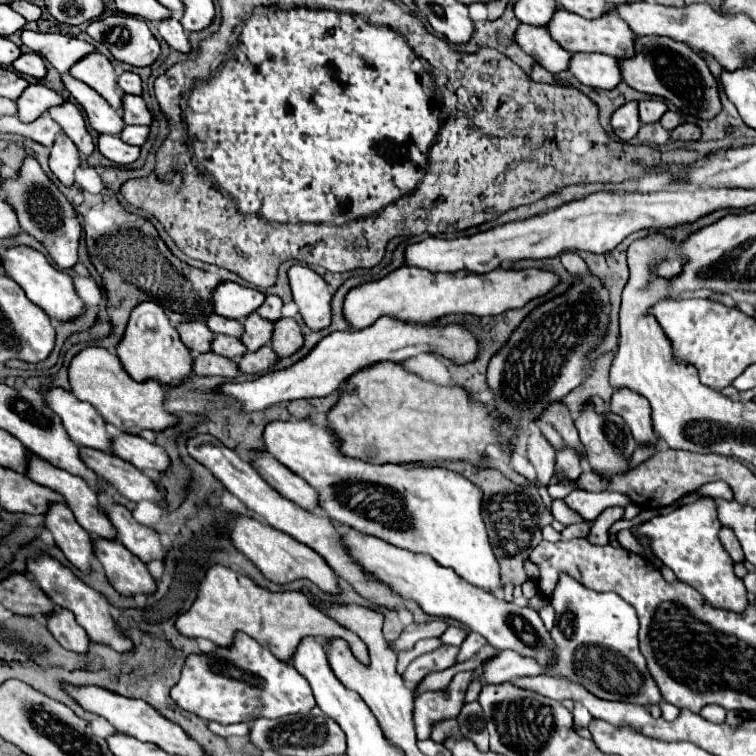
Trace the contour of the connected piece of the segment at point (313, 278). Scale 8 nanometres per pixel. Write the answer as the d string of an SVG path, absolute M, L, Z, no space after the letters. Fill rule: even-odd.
M296 264L288 272L294 302L310 330L324 330L332 322L332 296L334 292L320 274L312 268Z

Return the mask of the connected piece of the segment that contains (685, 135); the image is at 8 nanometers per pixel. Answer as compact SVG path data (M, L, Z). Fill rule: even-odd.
M682 124L672 130L670 140L700 140L700 128L694 124Z

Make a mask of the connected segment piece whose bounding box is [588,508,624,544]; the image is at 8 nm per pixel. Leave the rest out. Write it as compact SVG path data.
M606 508L606 510L594 520L588 540L594 542L594 544L608 544L610 526L612 526L614 522L622 520L622 516L624 516L624 508Z

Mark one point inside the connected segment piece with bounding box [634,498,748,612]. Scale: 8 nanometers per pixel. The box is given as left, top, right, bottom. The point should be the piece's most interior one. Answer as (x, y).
(686, 541)

